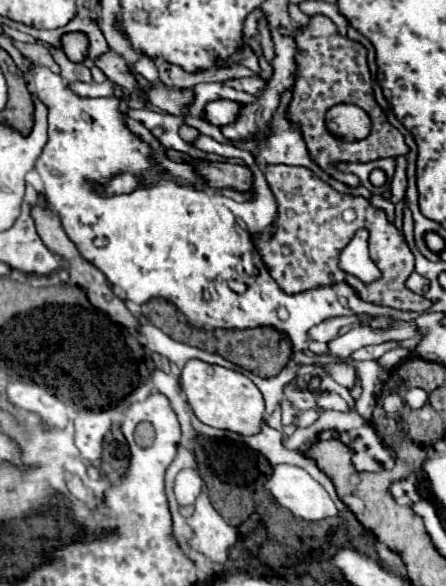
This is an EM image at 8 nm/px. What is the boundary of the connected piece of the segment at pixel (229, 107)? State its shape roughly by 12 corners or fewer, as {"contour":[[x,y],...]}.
{"contour":[[215,100],[205,106],[205,120],[227,126],[237,120],[239,102]]}

